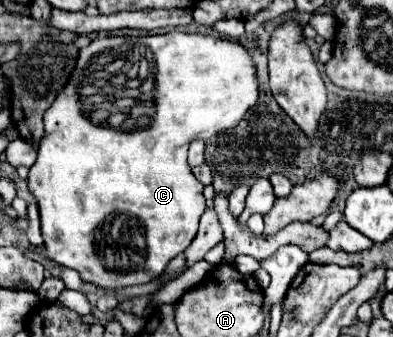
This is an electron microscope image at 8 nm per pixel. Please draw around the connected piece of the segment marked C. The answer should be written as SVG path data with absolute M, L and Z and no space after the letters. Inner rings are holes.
M182 31L148 37L100 35L92 39L88 47L80 49L68 83L58 91L58 97L44 113L46 135L40 139L38 159L28 173L28 187L40 209L46 257L58 265L76 269L84 281L104 289L148 283L158 277L168 261L180 255L196 237L198 221L206 209L202 195L204 185L194 177L186 161L190 141L208 139L218 131L238 125L246 109L254 107L256 99L256 67L248 51L236 41ZM142 45L148 47L156 61L154 85L146 91L126 85L134 49L144 49Z

